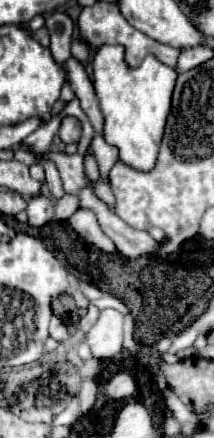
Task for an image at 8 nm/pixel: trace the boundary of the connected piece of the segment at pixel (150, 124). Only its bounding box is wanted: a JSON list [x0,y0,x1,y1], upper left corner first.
[91,45,177,171]

